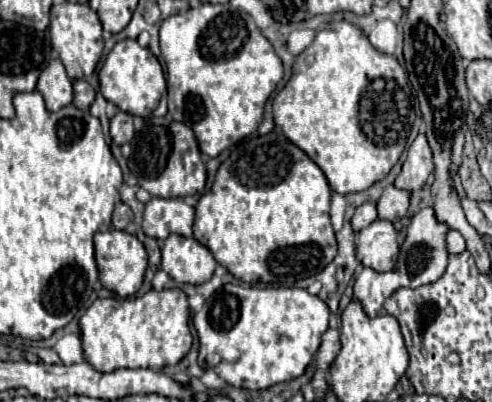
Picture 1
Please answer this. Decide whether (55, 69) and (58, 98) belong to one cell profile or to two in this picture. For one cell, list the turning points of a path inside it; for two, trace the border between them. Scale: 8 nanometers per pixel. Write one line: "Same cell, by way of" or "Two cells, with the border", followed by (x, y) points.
Same cell, by way of (54, 82)

